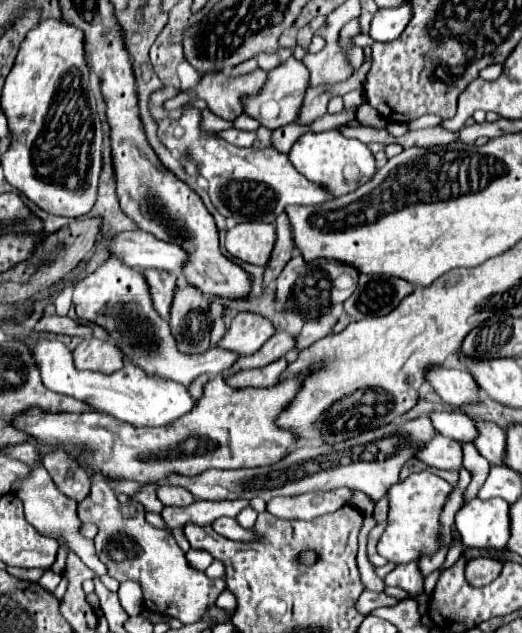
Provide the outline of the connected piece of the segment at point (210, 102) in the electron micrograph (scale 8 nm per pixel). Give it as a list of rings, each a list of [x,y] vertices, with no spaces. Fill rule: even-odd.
[[[255,69],[247,75],[239,77],[227,77],[223,71],[215,73],[203,73],[199,83],[187,91],[179,91],[173,99],[167,99],[163,107],[167,111],[183,107],[185,103],[193,99],[203,99],[211,113],[215,113],[221,119],[233,121],[241,115],[241,95],[253,95],[261,89],[261,83],[265,83],[267,73],[263,69]]]

